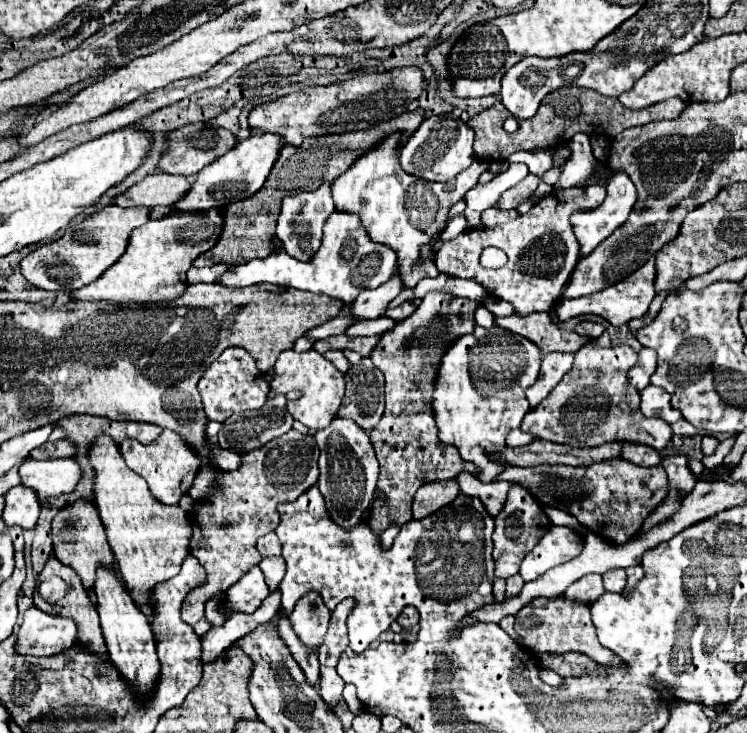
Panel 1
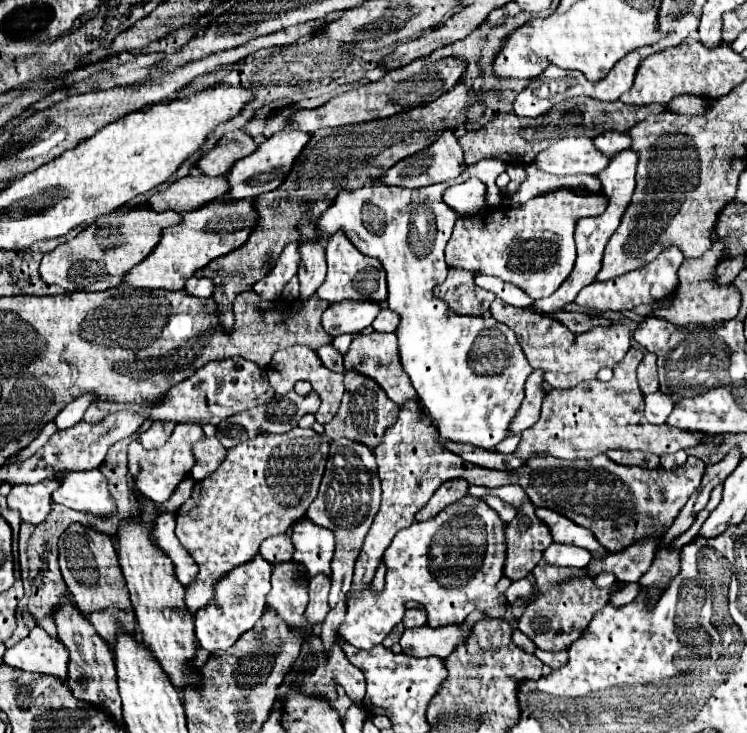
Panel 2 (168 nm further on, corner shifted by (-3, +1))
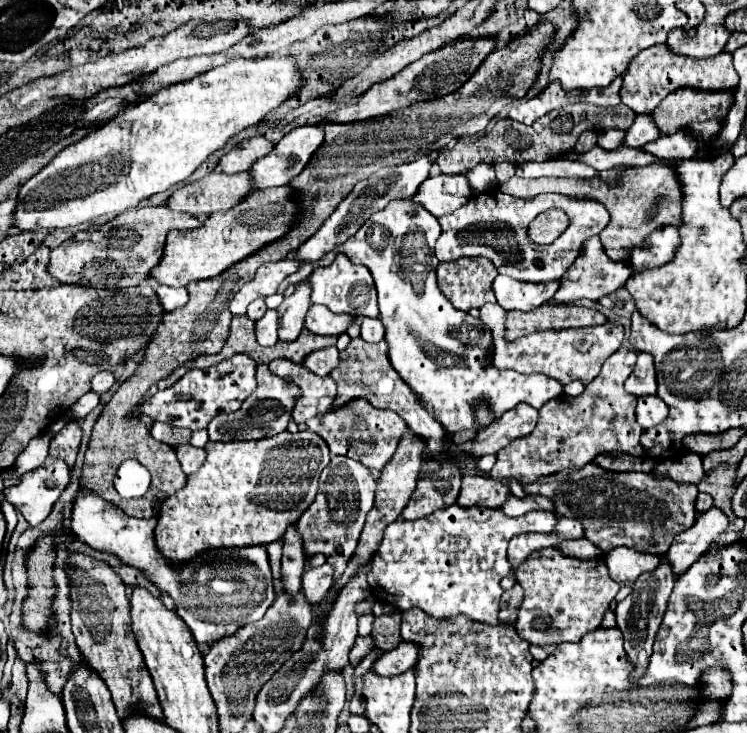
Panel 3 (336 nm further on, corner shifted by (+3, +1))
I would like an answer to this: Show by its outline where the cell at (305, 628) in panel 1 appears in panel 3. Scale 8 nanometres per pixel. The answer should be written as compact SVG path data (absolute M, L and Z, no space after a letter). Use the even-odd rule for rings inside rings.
M324 563L322 567L306 569L302 579L302 593L306 595L310 605L318 605L328 595L330 587L332 587L332 567L328 567L328 563Z

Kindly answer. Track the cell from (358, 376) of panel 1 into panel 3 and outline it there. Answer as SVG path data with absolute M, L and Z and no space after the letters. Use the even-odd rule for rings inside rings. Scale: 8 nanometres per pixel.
M352 399L350 403L346 403L344 407L332 413L326 413L316 419L308 419L306 425L310 431L318 433L328 443L334 455L346 455L358 459L368 469L376 469L376 471L384 469L388 459L392 459L392 455L396 453L398 441L408 431L408 425L404 423L404 419L400 419L400 415L396 415L396 411L376 409L366 399Z

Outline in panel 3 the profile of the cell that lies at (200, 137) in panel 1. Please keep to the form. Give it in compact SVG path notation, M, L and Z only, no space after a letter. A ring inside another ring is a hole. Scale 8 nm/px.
M252 137L252 139L244 139L244 143L238 143L230 153L226 153L220 161L218 161L218 171L220 173L242 173L248 171L248 167L268 155L268 151L272 149L272 143L264 137Z

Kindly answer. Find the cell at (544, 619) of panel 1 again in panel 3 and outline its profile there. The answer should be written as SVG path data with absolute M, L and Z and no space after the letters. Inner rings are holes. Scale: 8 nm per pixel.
M556 549L534 551L520 567L516 579L524 589L524 601L514 627L522 639L538 647L578 641L584 633L600 627L604 611L620 591L620 583L610 579L602 559L578 561L560 555Z

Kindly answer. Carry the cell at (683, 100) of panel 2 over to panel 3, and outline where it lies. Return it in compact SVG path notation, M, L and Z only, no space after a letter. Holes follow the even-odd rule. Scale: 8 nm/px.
M690 87L676 89L652 113L652 119L664 135L684 129L692 121L708 121L716 115L726 115L730 109L728 93L696 91Z

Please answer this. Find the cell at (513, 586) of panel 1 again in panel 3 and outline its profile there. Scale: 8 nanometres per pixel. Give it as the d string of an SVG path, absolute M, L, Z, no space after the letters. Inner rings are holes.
M518 583L510 591L504 591L502 601L500 601L500 621L504 625L514 625L516 613L520 609L522 599L524 599L524 591L522 591L522 587Z

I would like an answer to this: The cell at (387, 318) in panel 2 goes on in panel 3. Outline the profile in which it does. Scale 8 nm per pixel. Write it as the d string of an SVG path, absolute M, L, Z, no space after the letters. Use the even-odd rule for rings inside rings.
M364 317L362 319L362 335L364 341L368 343L376 343L384 339L384 325L378 317Z

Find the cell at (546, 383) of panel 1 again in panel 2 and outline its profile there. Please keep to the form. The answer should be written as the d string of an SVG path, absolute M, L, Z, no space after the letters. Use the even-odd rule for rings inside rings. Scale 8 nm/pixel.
M532 371L532 375L526 381L526 397L522 401L522 407L518 409L518 415L514 417L514 423L510 423L508 435L518 435L538 421L540 405L544 399L544 393L540 389L542 381L542 371Z

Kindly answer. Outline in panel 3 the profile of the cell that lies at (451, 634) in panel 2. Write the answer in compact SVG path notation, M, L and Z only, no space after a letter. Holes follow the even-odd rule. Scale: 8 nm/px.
M400 641L400 645L394 651L388 651L382 657L378 657L372 669L378 675L386 675L386 677L400 675L406 669L412 669L418 663L418 657L420 657L420 645L412 641Z

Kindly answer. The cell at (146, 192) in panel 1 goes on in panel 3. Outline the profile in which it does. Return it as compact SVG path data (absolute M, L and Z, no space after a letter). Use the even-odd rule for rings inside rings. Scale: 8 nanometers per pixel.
M212 171L200 181L186 183L184 187L176 189L168 197L166 207L170 211L184 211L204 219L210 213L226 211L228 207L236 205L244 195L248 195L248 191L252 191L248 173L224 175Z

